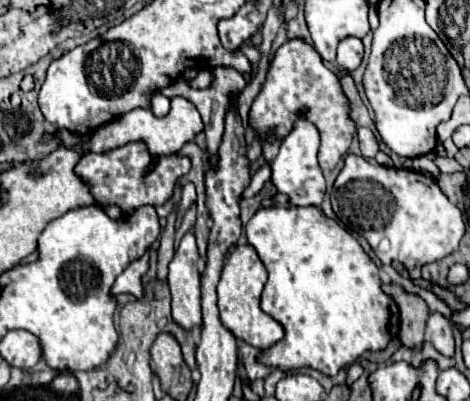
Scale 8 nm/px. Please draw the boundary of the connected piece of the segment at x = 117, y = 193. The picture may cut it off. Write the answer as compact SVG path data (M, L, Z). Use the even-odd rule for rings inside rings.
M128 143L120 149L96 155L88 153L80 159L76 165L76 173L90 183L92 195L96 201L106 207L106 205L118 205L124 213L132 213L134 209L142 205L162 205L170 199L174 183L178 177L190 171L190 159L180 157L180 155L170 155L170 157L158 157L158 165L152 173L146 173L146 167L150 165L152 155L146 151L144 143Z

